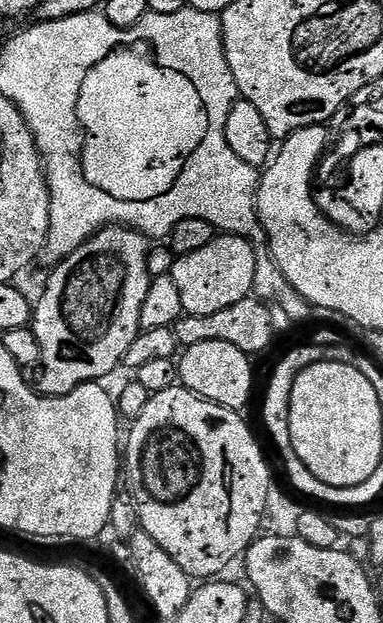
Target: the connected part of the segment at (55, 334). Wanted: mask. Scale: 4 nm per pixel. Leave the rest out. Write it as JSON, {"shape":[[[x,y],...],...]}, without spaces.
{"shape":[[[115,225],[106,227],[99,231],[80,249],[76,249],[76,253],[72,253],[61,263],[53,268],[54,271],[50,275],[50,280],[46,283],[46,288],[42,291],[42,296],[39,297],[38,303],[36,299],[36,306],[32,311],[32,330],[36,333],[36,341],[40,341],[40,349],[42,350],[42,361],[40,364],[40,372],[42,371],[42,380],[36,383],[37,390],[47,397],[61,397],[64,395],[71,395],[75,389],[85,383],[97,383],[105,380],[105,375],[110,375],[119,366],[123,366],[126,354],[128,353],[128,345],[132,345],[132,341],[136,341],[136,337],[142,331],[140,325],[140,317],[144,309],[144,297],[148,297],[148,285],[152,278],[152,270],[150,271],[149,255],[150,247],[152,247],[151,240],[147,239],[145,235],[141,235],[139,231],[132,227],[124,227]]]}

